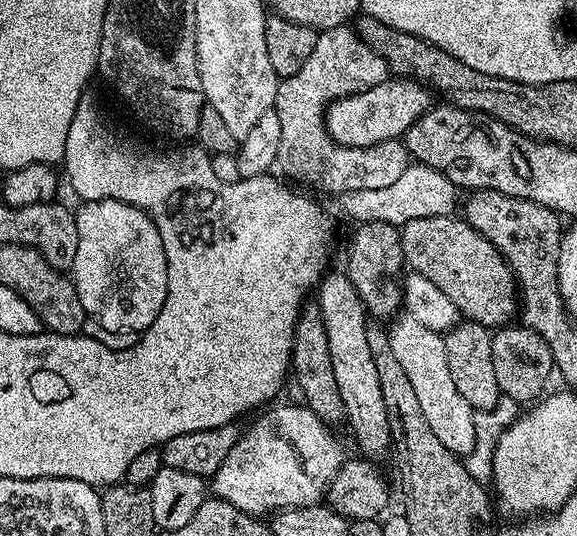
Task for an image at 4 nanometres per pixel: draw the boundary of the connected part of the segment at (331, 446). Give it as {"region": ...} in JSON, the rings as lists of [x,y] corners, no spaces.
{"region":[[[273,408],[262,411],[261,418],[237,437],[235,446],[223,458],[219,470],[211,478],[211,492],[218,500],[225,500],[241,512],[248,512],[254,518],[264,517],[264,512],[276,514],[289,508],[311,508],[322,503],[329,483],[333,481],[343,463],[341,448],[333,441],[330,429],[311,410],[298,408]]]}

